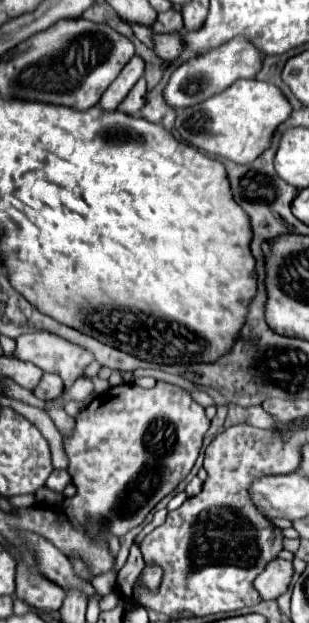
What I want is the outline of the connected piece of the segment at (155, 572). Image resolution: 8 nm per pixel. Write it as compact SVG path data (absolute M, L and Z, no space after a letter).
M147 566L141 572L141 582L147 586L157 586L161 582L161 570L157 566Z

